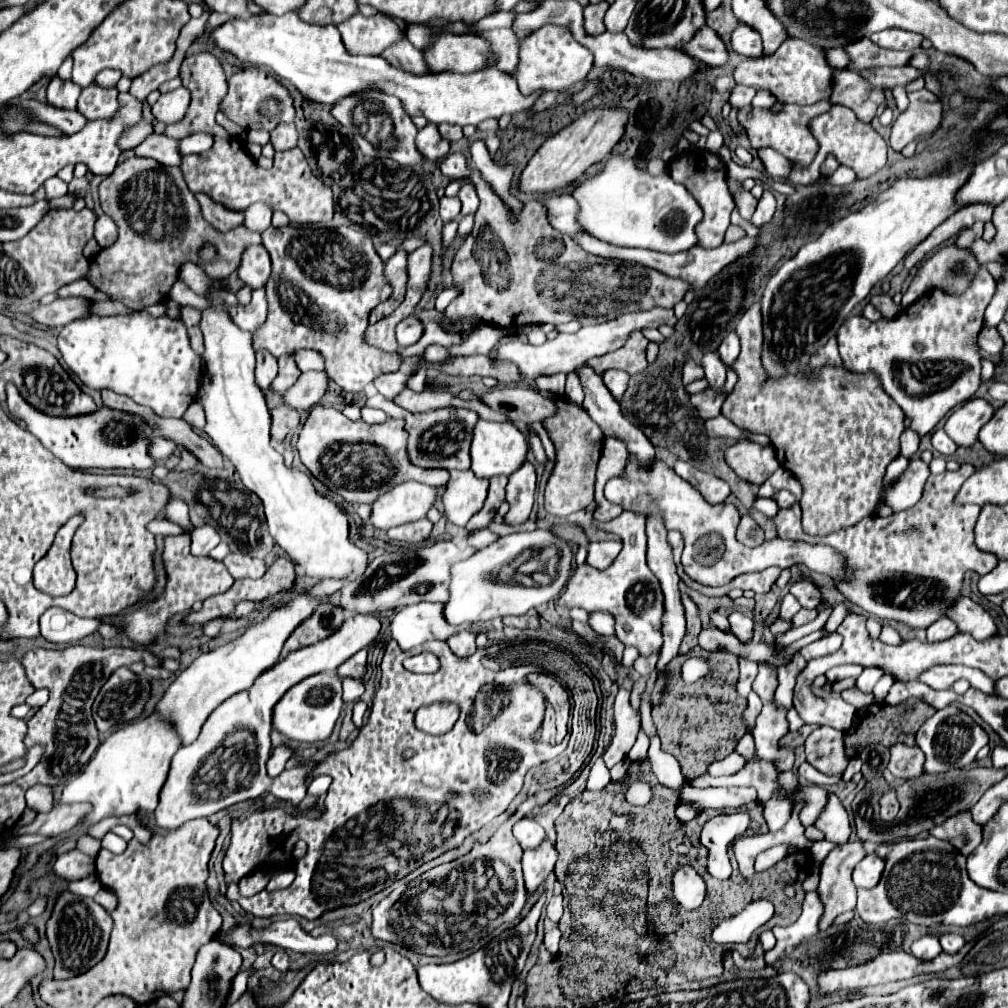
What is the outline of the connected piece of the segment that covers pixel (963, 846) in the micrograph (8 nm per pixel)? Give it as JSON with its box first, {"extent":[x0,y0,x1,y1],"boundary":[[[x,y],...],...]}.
{"extent":[929,810,983,856],"boundary":[[[963,810],[963,814],[953,814],[951,820],[933,826],[929,834],[939,840],[947,840],[963,856],[969,856],[983,840],[983,826],[971,818],[969,810]]]}

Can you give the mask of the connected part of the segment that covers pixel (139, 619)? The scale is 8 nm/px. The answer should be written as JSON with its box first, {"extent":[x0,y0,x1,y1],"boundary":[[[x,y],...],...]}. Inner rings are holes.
{"extent":[111,534,235,646],"boundary":[[[189,534],[183,536],[167,536],[163,546],[163,566],[167,572],[167,586],[161,596],[157,596],[153,602],[143,602],[137,610],[121,616],[117,622],[111,622],[121,634],[125,634],[131,642],[149,646],[159,634],[163,634],[165,624],[171,616],[177,612],[189,612],[193,602],[205,600],[209,596],[225,592],[235,580],[227,572],[225,564],[219,560],[213,560],[209,556],[193,556],[189,552]]]}

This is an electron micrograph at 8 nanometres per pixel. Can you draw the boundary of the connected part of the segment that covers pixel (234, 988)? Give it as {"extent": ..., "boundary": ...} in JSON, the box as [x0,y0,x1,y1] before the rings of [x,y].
{"extent":[227,970,255,1004],"boundary":[[[245,970],[245,972],[239,972],[239,974],[235,976],[235,980],[233,980],[233,984],[231,984],[231,992],[229,992],[227,1004],[235,1002],[235,1000],[241,996],[241,992],[247,988],[247,980],[249,980],[249,976],[253,976],[253,974],[255,974],[255,970]]]}

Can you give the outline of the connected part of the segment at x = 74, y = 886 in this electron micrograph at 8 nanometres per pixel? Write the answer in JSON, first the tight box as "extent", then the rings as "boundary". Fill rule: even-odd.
{"extent":[68,875,102,896],"boundary":[[[91,875],[87,878],[78,881],[68,882],[68,890],[73,894],[79,894],[79,896],[95,896],[97,890],[102,889],[102,884],[96,875]]]}

